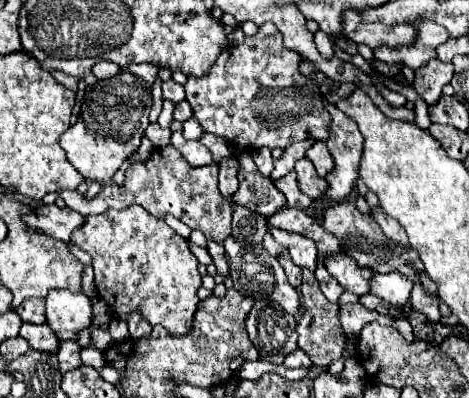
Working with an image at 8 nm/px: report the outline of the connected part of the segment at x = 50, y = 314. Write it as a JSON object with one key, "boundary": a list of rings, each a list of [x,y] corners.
{"boundary":[[[52,290],[46,296],[46,318],[54,332],[80,332],[92,324],[92,302],[82,292]]]}

